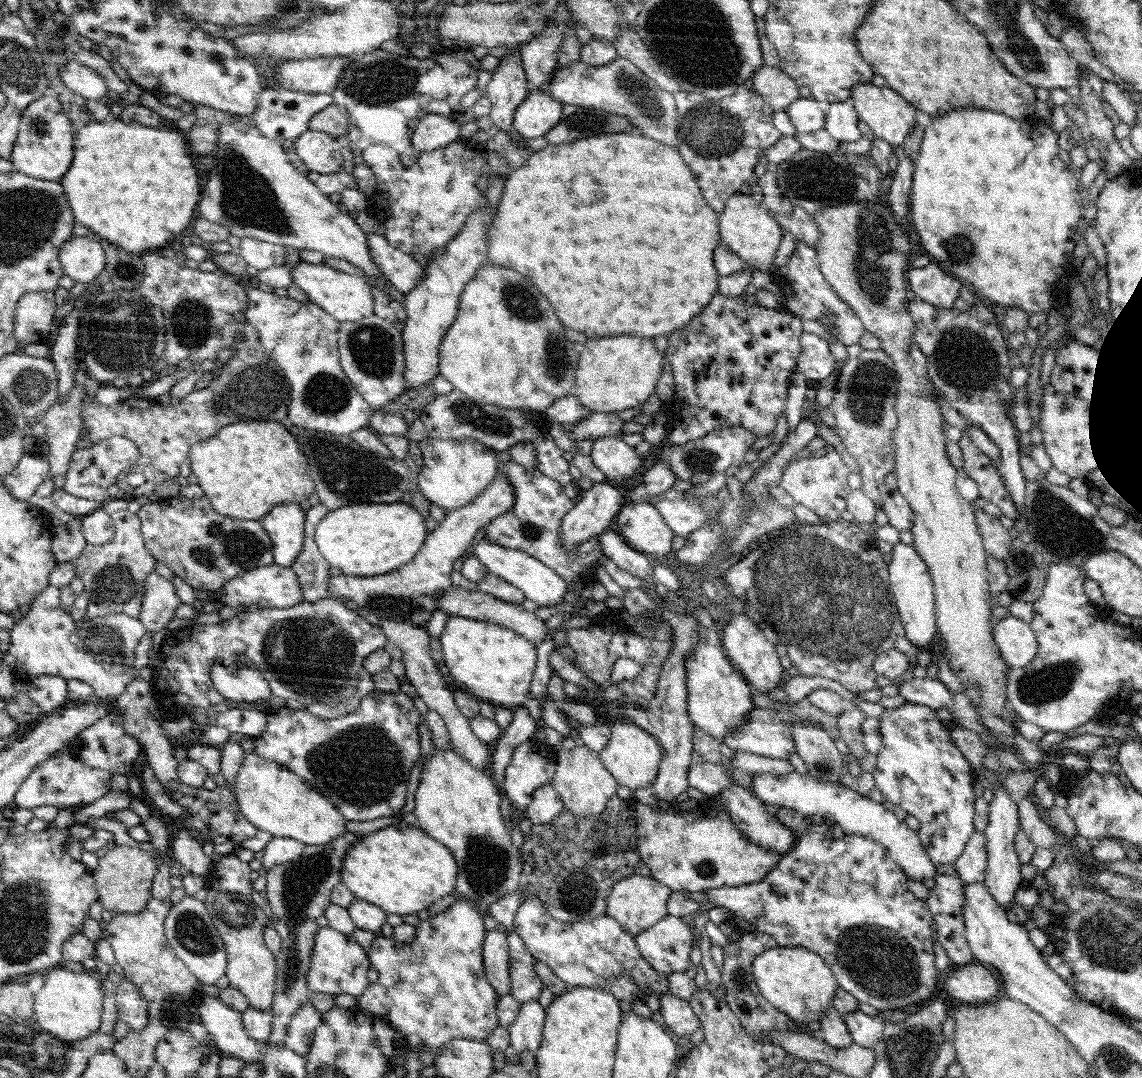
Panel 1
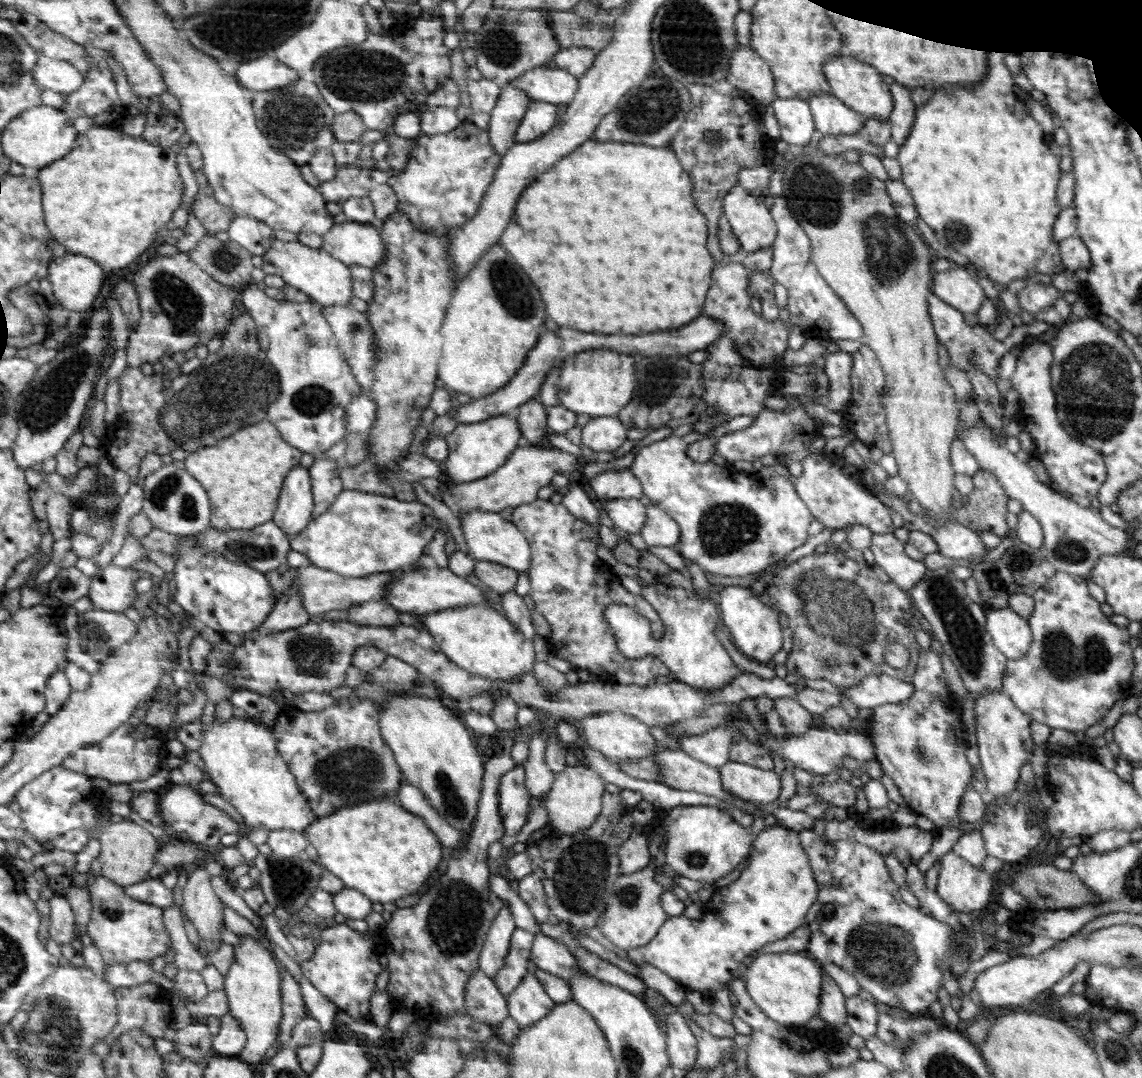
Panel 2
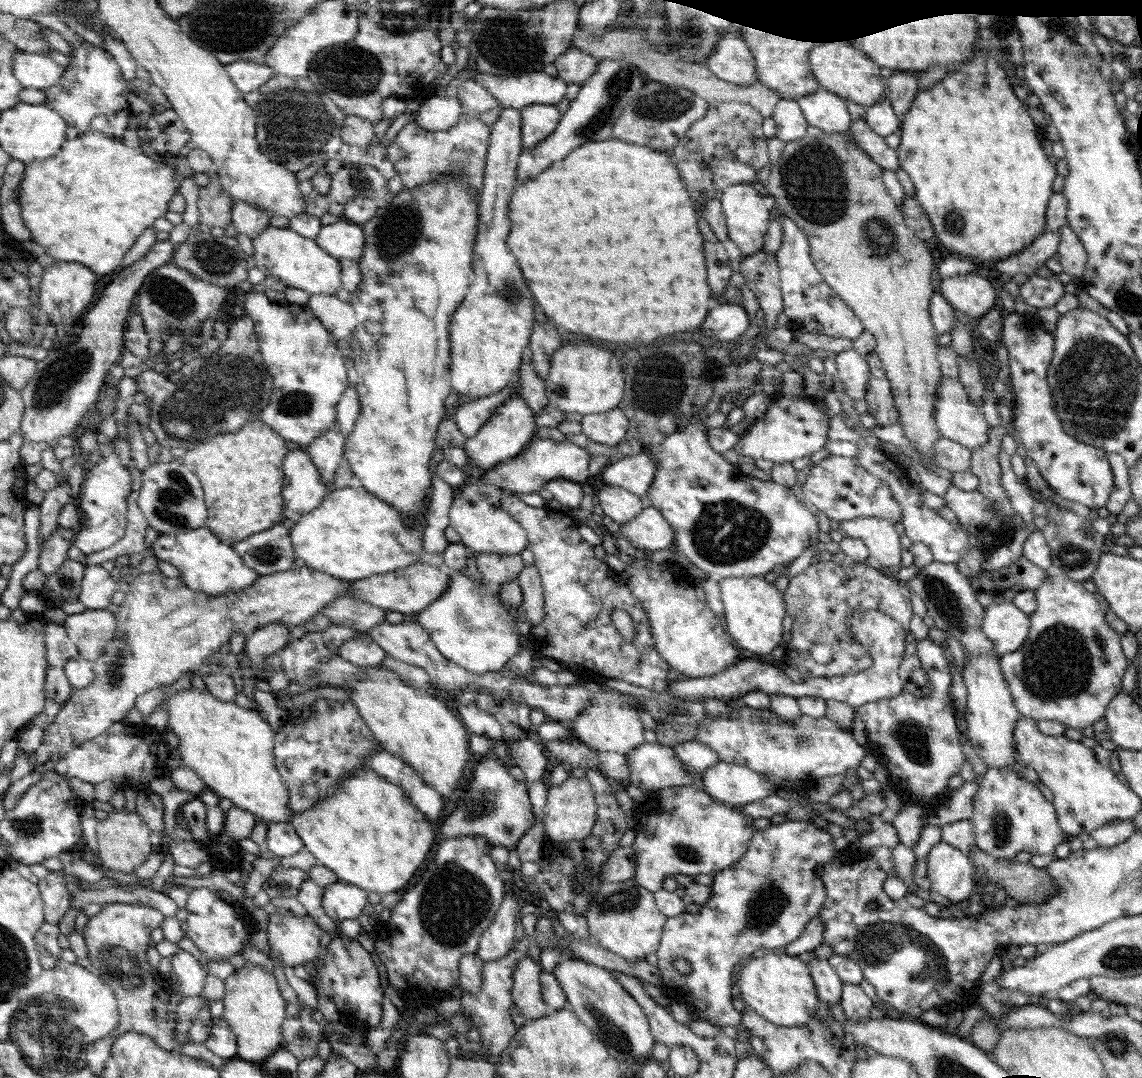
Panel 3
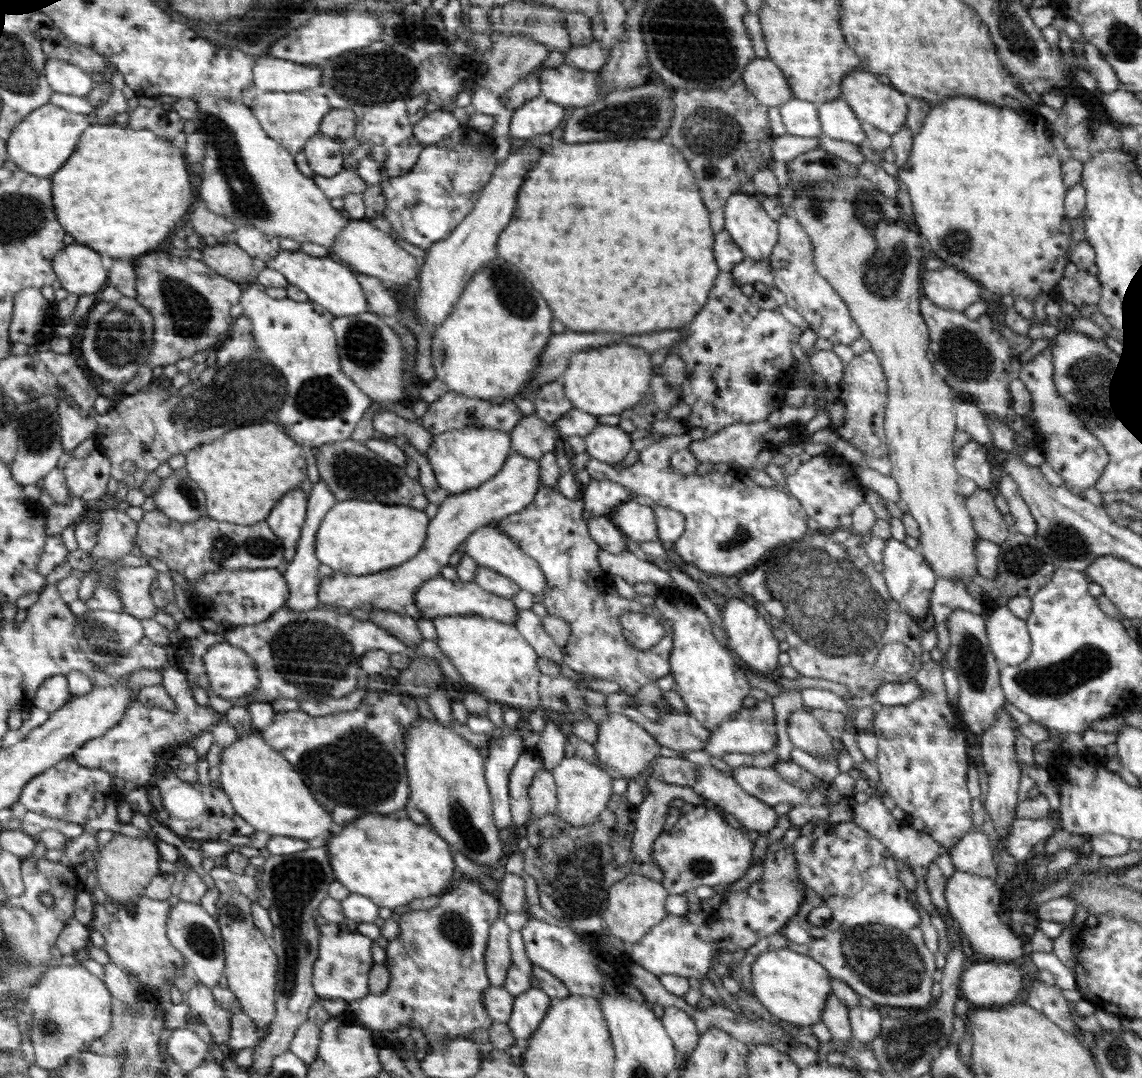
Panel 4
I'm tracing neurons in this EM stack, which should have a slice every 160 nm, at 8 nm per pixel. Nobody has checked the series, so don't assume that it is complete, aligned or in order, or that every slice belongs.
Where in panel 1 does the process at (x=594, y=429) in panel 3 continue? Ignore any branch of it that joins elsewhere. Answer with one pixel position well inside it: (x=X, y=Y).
(x=620, y=462)

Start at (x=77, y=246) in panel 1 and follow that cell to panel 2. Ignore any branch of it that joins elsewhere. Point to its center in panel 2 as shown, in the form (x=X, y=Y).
(x=75, y=281)

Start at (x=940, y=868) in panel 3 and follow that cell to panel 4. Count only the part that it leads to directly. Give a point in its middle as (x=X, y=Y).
(x=974, y=901)

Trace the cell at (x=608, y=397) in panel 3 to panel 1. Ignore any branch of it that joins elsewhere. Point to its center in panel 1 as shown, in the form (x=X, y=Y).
(x=619, y=372)

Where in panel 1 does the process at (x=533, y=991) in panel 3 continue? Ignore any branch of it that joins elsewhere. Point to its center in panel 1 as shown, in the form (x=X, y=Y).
(x=526, y=1034)

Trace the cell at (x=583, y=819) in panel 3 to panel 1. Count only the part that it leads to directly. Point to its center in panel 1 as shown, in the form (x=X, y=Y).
(x=584, y=784)

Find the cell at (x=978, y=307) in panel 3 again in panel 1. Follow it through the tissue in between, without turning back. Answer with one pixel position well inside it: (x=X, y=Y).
(x=931, y=285)

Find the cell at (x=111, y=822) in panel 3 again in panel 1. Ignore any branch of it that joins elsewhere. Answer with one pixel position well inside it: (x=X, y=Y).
(x=124, y=877)

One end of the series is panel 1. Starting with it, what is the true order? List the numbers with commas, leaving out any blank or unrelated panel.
1, 4, 2, 3

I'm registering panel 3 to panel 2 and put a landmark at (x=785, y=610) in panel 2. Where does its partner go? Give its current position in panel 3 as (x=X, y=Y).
(x=785, y=610)

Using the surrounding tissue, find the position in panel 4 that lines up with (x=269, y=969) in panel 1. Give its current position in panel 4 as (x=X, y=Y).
(x=269, y=969)

